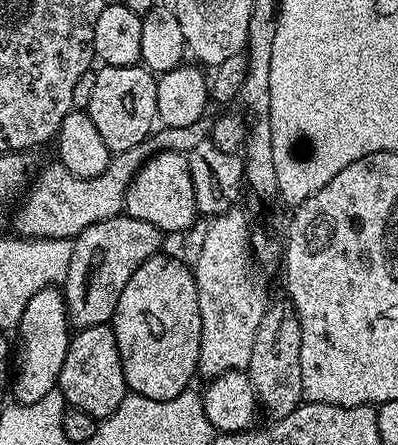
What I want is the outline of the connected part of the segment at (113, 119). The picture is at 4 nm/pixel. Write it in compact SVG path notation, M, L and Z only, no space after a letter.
M101 66L96 69L88 114L110 153L126 152L150 139L157 118L157 76L144 66Z

